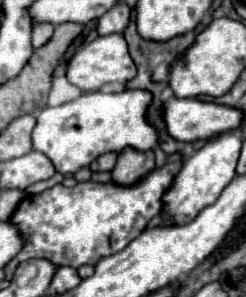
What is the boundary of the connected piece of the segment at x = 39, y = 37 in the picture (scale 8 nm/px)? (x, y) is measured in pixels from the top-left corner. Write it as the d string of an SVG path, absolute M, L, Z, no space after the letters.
M39 22L39 24L33 28L33 46L35 46L35 48L45 46L45 44L51 40L53 30L55 30L55 24L51 24L51 22Z

